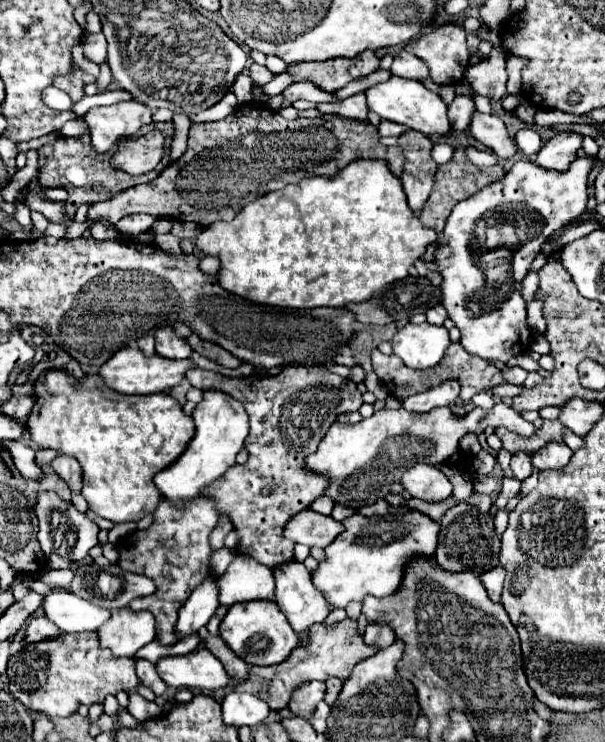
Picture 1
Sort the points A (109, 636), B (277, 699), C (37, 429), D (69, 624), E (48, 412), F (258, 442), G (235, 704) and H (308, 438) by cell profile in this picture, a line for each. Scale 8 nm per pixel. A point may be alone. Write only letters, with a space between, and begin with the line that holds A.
A
B
C E
D
F H
G

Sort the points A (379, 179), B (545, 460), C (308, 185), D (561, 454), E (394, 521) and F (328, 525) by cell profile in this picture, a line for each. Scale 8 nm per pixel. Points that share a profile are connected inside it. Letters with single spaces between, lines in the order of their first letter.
A C
B D
E
F

